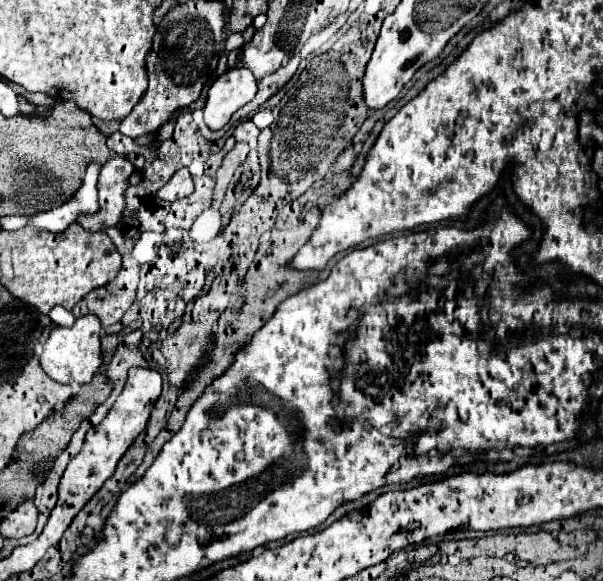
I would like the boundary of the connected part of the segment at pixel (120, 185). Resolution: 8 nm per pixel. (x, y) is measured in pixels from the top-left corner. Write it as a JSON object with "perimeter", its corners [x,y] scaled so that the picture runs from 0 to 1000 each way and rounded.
{"perimeter":[[[191,267],[184,270],[164,298],[164,349],[167,363],[154,370],[138,370],[128,377],[128,384],[148,398],[167,398],[184,387],[194,387],[204,370],[204,329],[214,322],[211,308],[224,294],[221,281],[207,267]]]}

